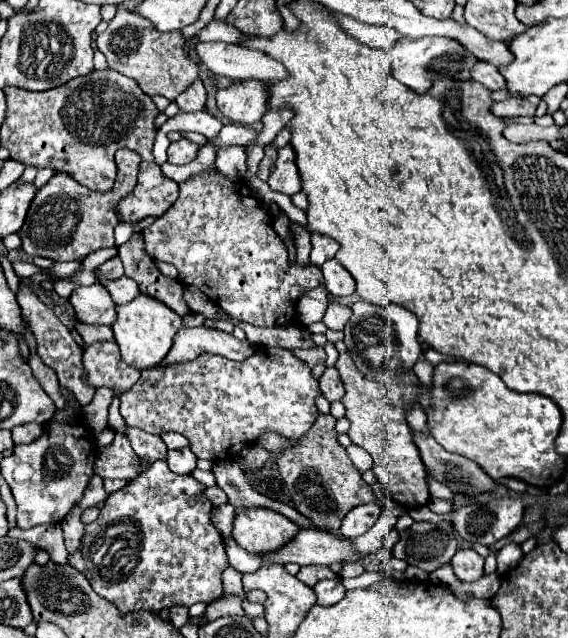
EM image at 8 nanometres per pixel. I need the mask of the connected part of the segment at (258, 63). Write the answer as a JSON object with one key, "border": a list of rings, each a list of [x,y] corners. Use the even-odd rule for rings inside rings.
{"border":[[[200,43],[196,45],[198,57],[206,67],[220,77],[234,81],[260,79],[260,81],[280,81],[288,77],[284,65],[274,61],[262,51],[252,51],[242,45],[228,43]]]}

